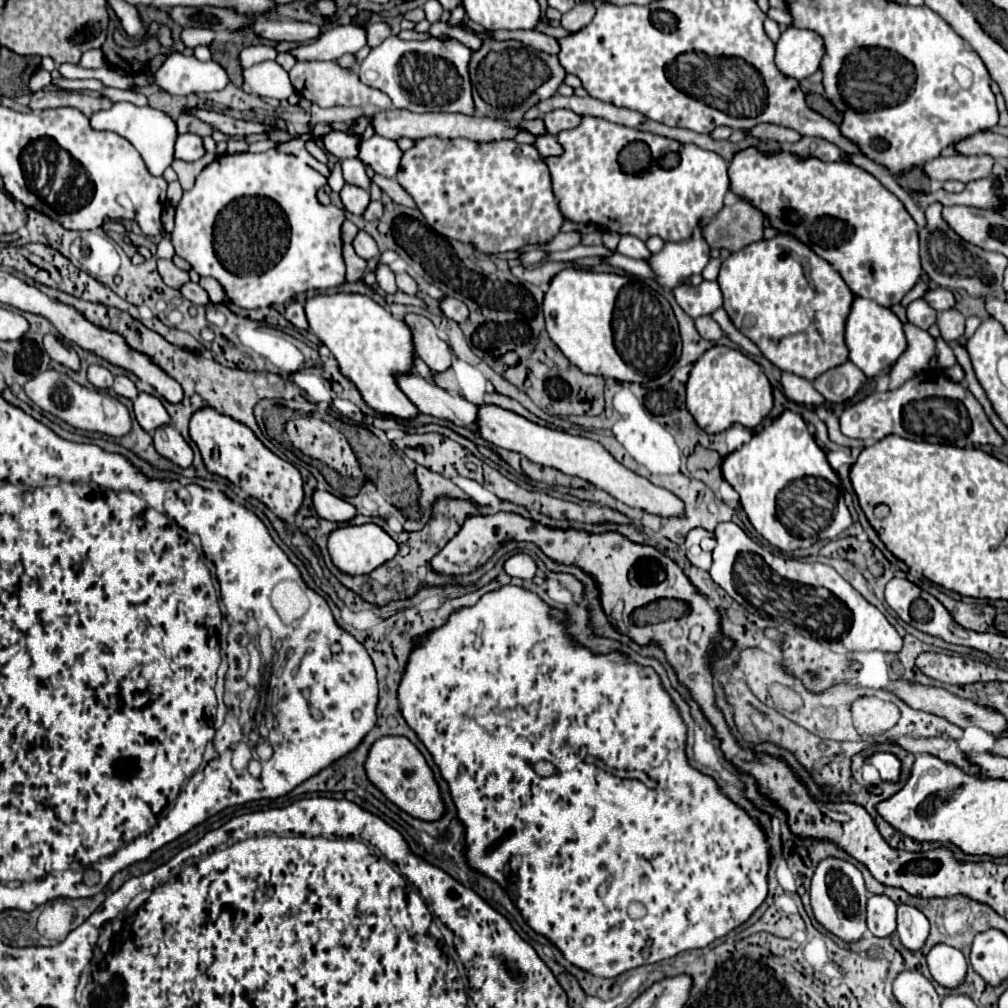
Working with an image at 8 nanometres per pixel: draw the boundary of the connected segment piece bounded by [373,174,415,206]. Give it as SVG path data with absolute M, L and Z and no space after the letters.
M375 174L375 176L373 176L373 182L375 182L385 194L389 194L389 198L391 198L393 202L403 204L403 206L415 206L413 198L405 192L405 188L403 188L395 178L385 178L385 176Z

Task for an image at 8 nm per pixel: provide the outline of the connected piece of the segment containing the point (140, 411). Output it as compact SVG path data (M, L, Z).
M147 392L137 394L137 398L133 400L133 412L135 412L135 418L141 424L141 428L149 434L155 428L169 422L169 414L167 414L163 402L157 396L147 394Z

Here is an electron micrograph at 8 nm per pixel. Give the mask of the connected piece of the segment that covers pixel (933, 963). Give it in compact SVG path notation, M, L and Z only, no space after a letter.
M937 944L929 950L927 966L935 982L945 988L957 988L967 974L967 962L963 952L945 944Z

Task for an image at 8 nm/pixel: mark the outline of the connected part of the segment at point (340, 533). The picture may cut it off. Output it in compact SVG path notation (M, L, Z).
M373 522L361 524L361 526L349 524L343 528L337 528L329 534L329 542L331 542L331 546L329 546L331 560L345 574L369 574L371 570L375 570L383 562L391 560L399 550L397 542L381 526L377 526Z

